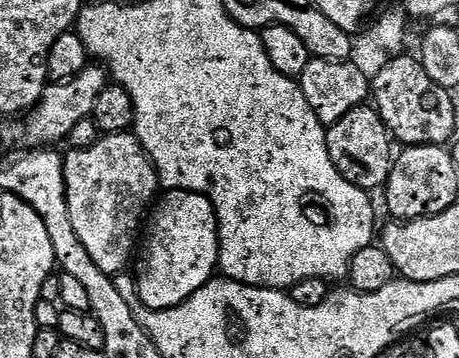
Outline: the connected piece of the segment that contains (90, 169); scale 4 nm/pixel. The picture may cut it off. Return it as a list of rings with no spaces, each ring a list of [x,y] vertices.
[[[131,131],[100,136],[99,142],[88,149],[71,149],[66,154],[63,170],[67,180],[69,219],[73,223],[73,231],[77,231],[77,239],[81,239],[85,251],[89,251],[89,255],[102,273],[116,275],[115,273],[121,272],[126,267],[131,252],[134,249],[136,252],[141,222],[148,216],[161,189],[159,172],[155,170],[147,158],[147,152],[143,150],[141,143]]]

